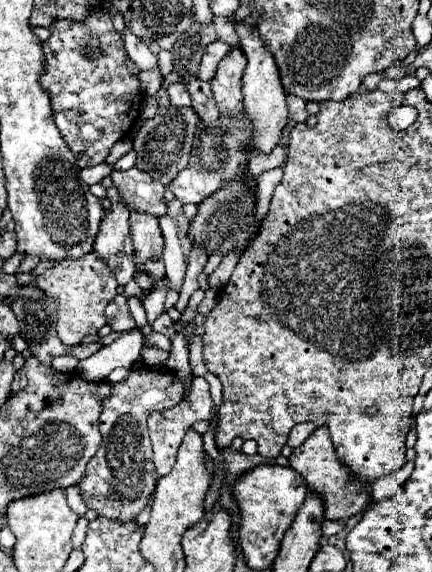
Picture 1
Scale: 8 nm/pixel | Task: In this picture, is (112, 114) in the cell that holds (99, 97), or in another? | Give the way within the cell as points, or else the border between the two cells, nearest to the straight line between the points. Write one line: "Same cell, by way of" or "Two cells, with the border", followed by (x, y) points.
Same cell, by way of (103, 113)

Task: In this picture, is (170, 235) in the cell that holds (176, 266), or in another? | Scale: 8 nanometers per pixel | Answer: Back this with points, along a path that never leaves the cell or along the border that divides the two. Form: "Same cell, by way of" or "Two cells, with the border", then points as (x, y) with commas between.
Same cell, by way of (176, 251)

